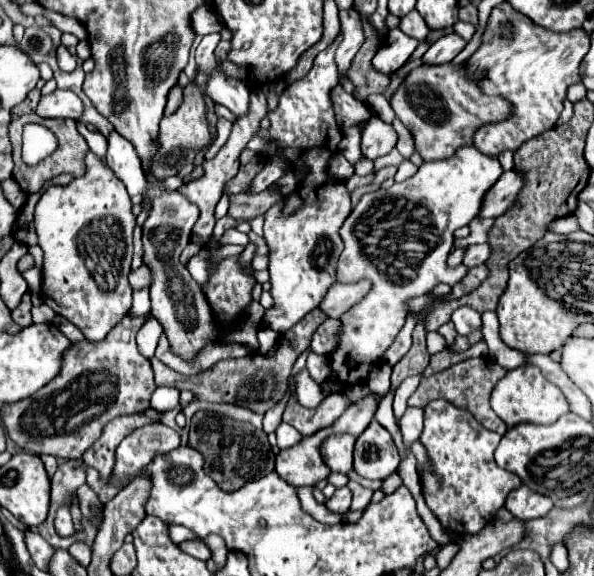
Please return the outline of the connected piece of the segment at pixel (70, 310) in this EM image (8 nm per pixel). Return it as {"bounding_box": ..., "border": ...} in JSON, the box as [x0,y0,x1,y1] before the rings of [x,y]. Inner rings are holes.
{"bounding_box":[35,152,135,342],"border":[[[93,152],[87,154],[85,158],[87,162],[87,174],[81,178],[73,178],[73,182],[65,184],[65,186],[49,186],[47,192],[41,196],[37,208],[35,208],[35,228],[37,228],[37,236],[39,236],[39,246],[43,250],[43,266],[41,266],[41,274],[43,274],[43,284],[41,284],[41,300],[59,316],[67,318],[71,324],[75,324],[81,334],[85,336],[85,340],[89,342],[101,342],[109,330],[129,312],[131,308],[131,286],[129,286],[129,272],[131,272],[131,256],[133,256],[133,228],[135,228],[135,216],[131,214],[131,198],[123,186],[123,182],[111,172],[111,168],[107,164],[103,164]]]}

